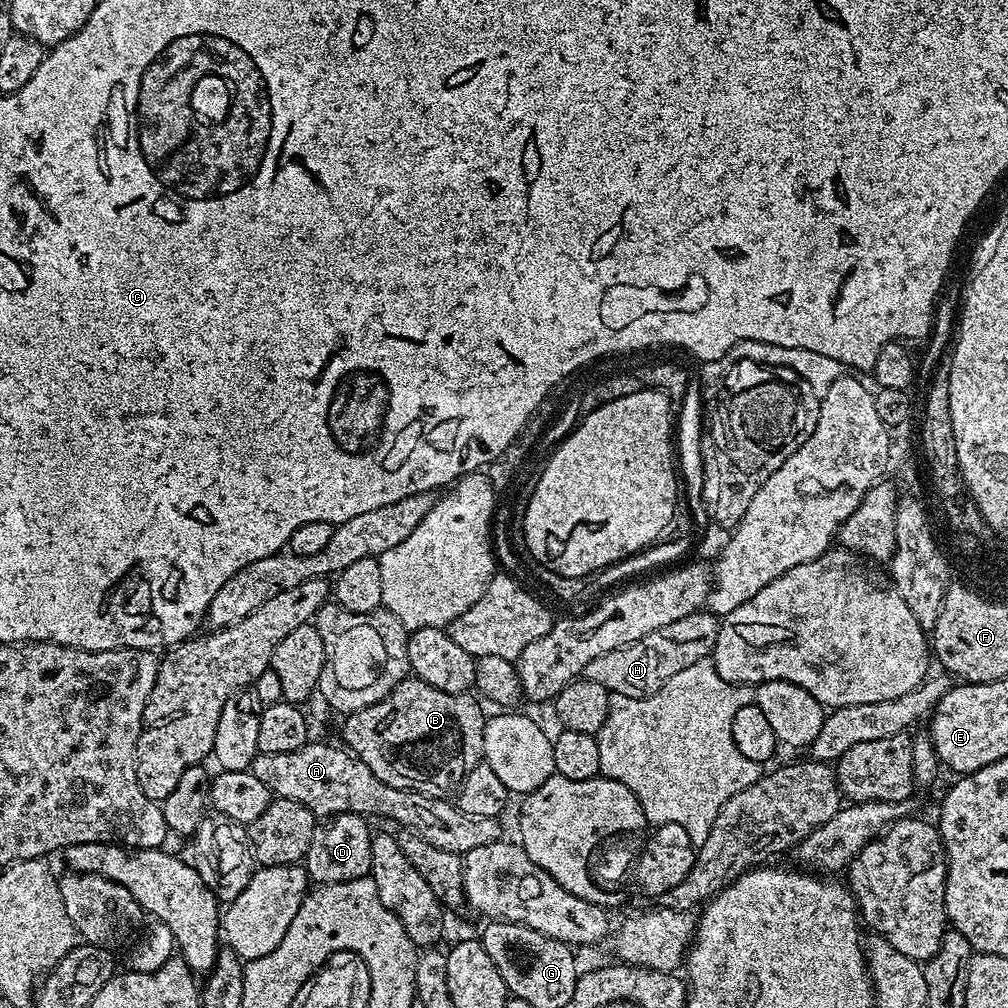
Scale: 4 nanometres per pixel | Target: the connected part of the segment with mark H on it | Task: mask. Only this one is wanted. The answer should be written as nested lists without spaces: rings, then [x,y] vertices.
[[[707,610],[686,614],[686,618],[678,618],[678,622],[662,626],[662,630],[646,634],[646,638],[638,638],[618,650],[610,650],[610,654],[594,658],[584,668],[583,677],[605,686],[610,694],[623,694],[638,699],[648,697],[660,690],[679,671],[713,655],[720,623],[721,621]]]

